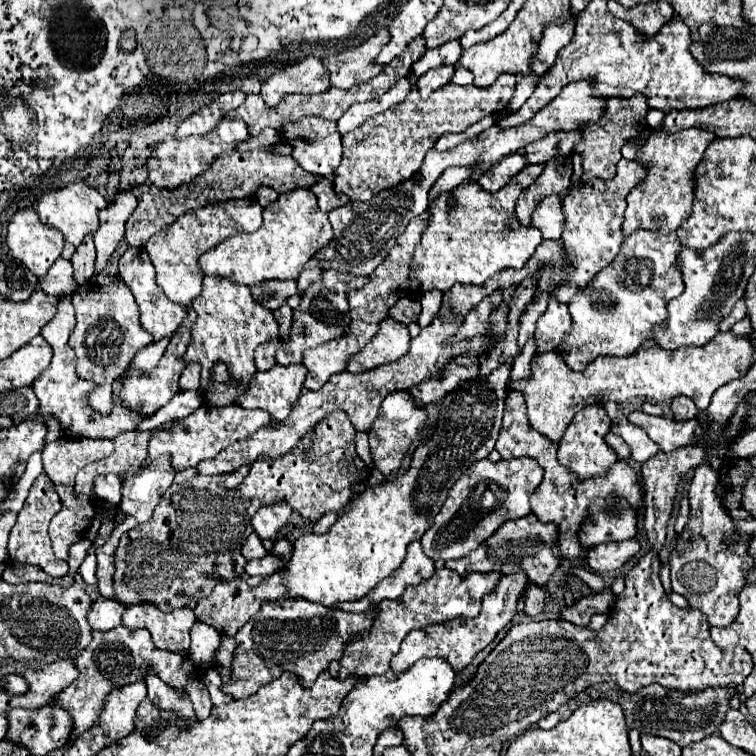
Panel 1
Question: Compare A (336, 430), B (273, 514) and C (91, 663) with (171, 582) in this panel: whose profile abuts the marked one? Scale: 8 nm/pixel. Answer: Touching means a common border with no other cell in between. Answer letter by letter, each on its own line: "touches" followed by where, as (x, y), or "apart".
A: touches (242, 499)
B: touches (252, 525)
C: apart

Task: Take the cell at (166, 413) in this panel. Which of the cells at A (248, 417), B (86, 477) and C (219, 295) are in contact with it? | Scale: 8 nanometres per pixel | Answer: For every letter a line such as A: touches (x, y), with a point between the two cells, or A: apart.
A: touches (188, 414)
B: touches (144, 430)
C: touches (201, 396)

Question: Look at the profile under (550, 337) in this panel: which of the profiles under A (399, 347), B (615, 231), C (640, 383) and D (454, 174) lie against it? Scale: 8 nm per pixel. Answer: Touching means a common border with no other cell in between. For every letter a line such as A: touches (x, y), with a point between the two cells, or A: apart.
A: apart
B: touches (559, 302)
C: touches (545, 350)
D: apart

